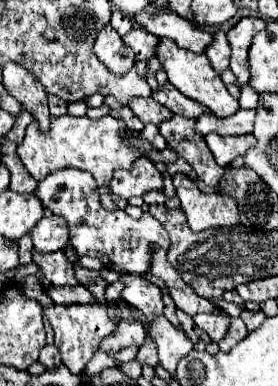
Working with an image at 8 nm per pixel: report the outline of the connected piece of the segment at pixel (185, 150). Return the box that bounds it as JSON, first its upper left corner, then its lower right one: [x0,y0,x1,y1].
[160,115,224,187]

